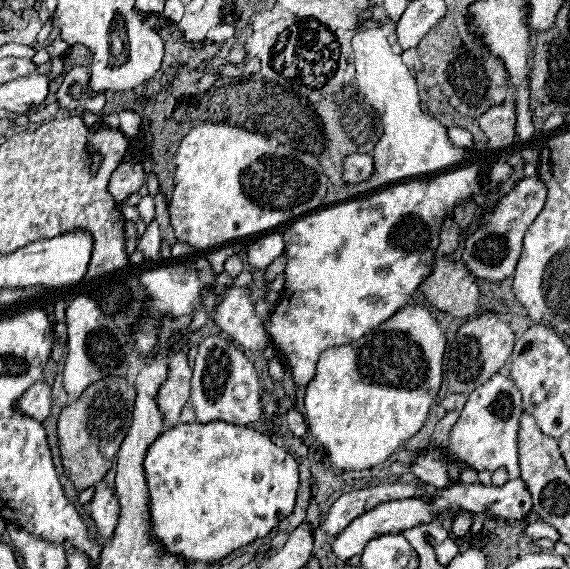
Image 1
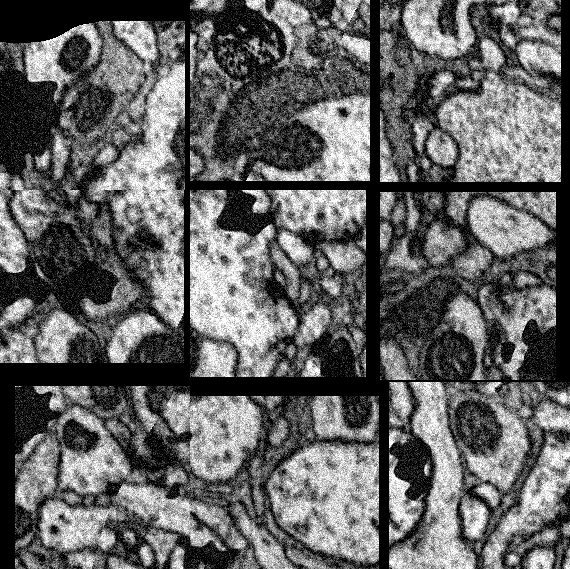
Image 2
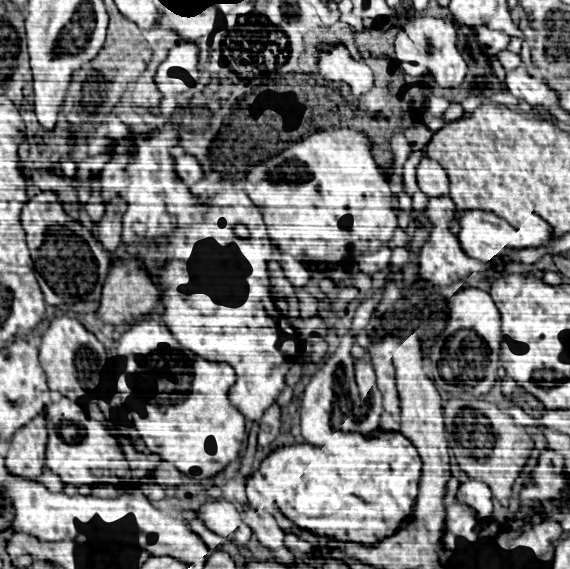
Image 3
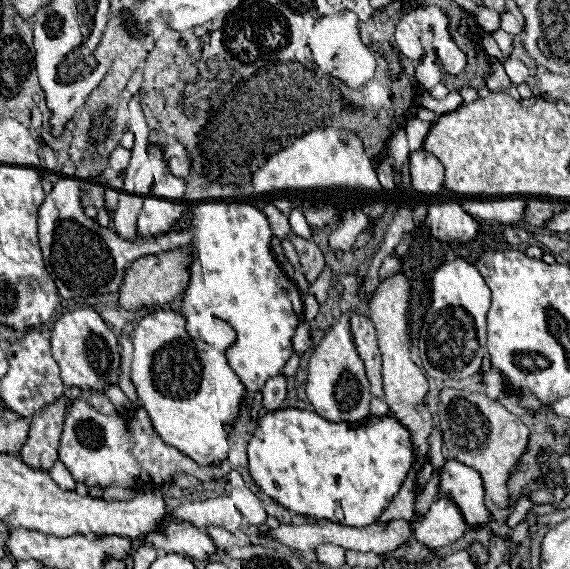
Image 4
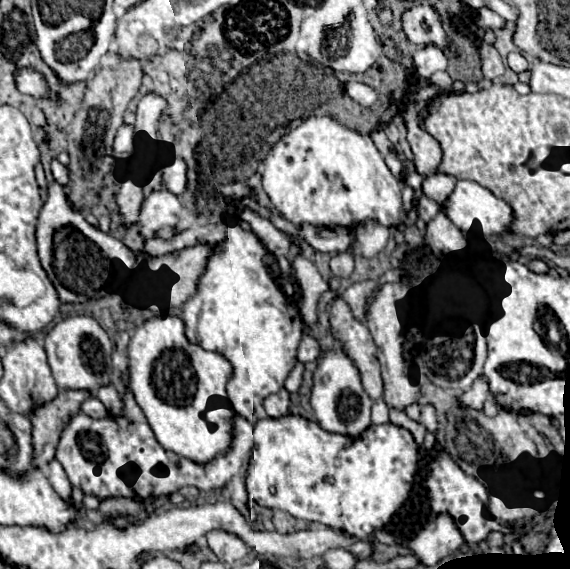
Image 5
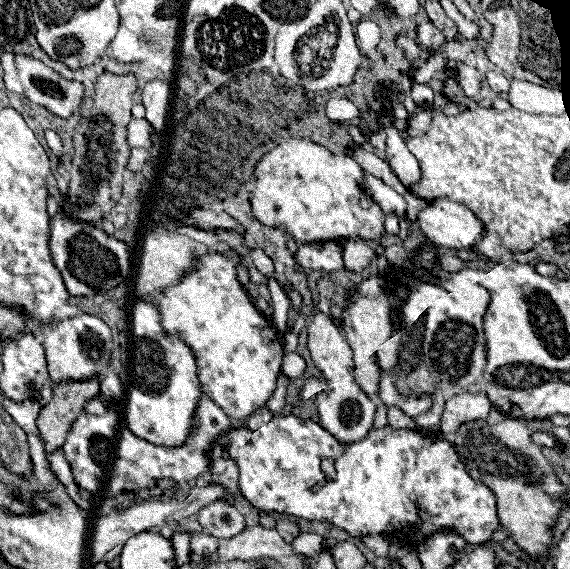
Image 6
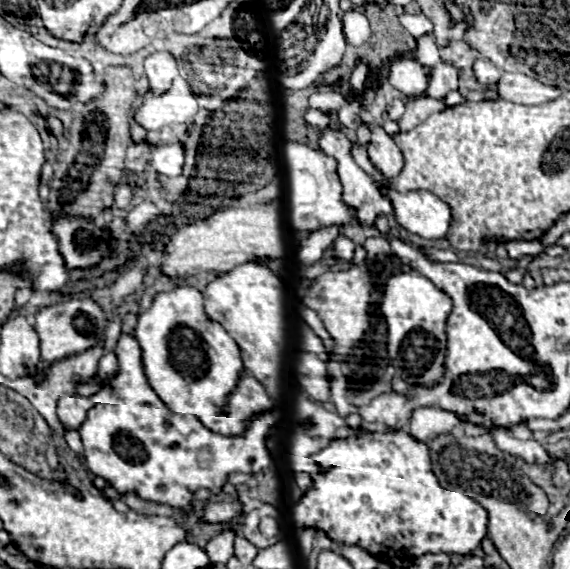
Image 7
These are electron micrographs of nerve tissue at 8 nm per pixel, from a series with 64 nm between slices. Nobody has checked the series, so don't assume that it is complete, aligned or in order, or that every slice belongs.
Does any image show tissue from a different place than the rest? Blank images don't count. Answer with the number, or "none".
none

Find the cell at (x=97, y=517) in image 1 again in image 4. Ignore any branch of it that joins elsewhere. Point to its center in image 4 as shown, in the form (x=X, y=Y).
(x=444, y=525)

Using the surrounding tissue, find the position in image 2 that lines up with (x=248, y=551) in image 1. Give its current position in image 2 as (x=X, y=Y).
(x=323, y=564)

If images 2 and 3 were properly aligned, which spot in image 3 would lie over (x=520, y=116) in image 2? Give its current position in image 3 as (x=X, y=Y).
(x=515, y=146)

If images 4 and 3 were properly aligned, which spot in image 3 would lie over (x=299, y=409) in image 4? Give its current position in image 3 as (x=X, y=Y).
(x=294, y=441)

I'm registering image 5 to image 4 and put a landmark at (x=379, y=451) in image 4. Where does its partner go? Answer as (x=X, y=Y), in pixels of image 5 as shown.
(x=380, y=461)

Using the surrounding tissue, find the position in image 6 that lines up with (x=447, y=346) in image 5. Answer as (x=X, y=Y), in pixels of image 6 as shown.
(x=451, y=350)

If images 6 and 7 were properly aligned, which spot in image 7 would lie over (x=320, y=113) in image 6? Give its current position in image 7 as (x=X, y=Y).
(x=304, y=107)

